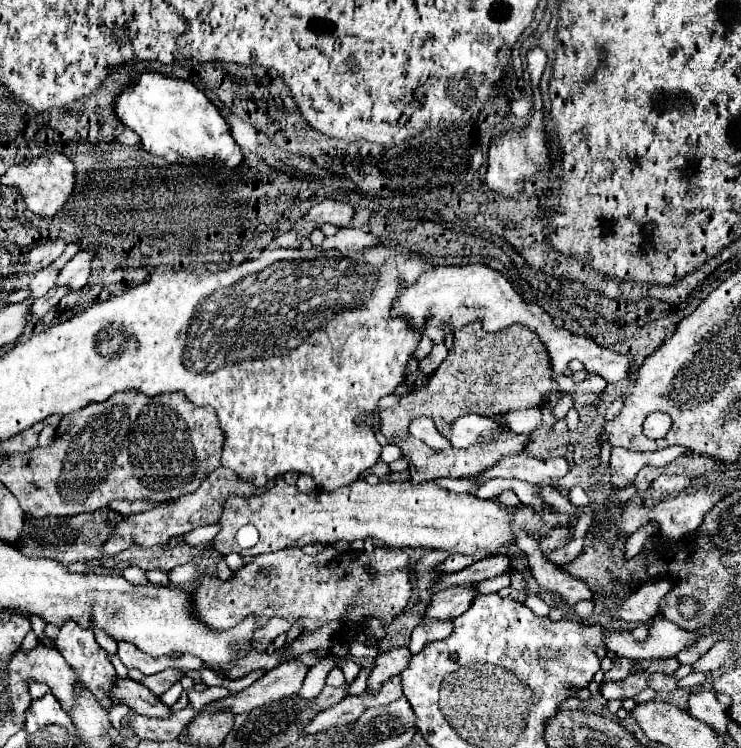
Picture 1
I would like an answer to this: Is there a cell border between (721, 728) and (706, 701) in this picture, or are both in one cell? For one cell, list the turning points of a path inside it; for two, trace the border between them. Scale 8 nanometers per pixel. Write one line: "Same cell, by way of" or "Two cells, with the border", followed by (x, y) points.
Same cell, by way of (715, 711)

